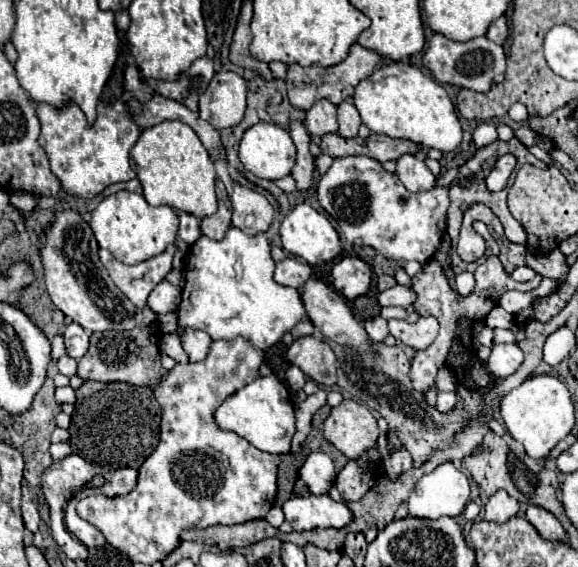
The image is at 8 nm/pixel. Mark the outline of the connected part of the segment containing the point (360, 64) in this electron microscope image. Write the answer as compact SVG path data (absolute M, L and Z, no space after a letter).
M354 43L350 47L348 57L332 67L302 67L302 65L288 65L288 75L286 75L286 87L288 87L288 99L290 105L302 111L308 111L316 101L320 99L328 99L332 105L340 105L344 99L352 97L356 85L370 77L370 73L374 73L374 69L380 65L380 57L374 51L368 51L364 47L360 47L358 43Z

